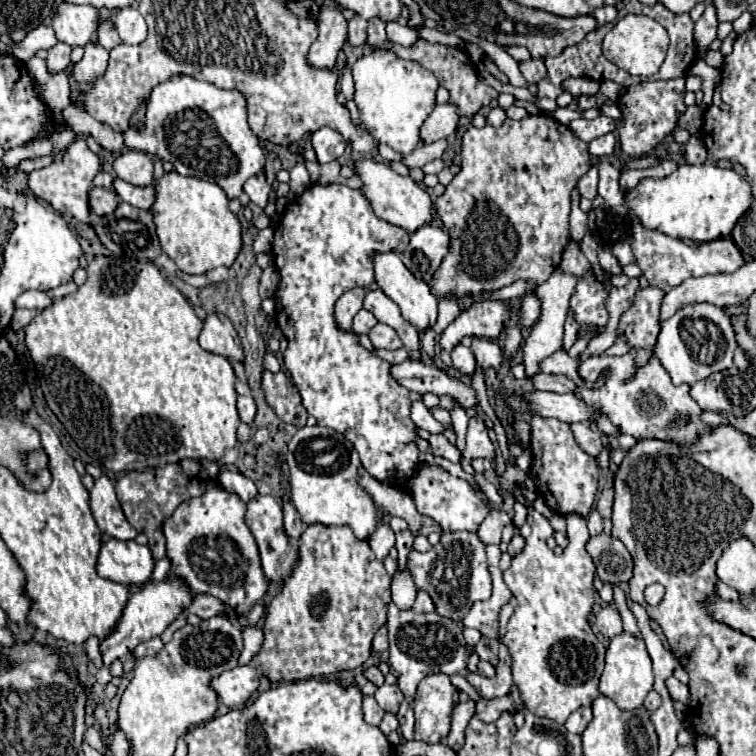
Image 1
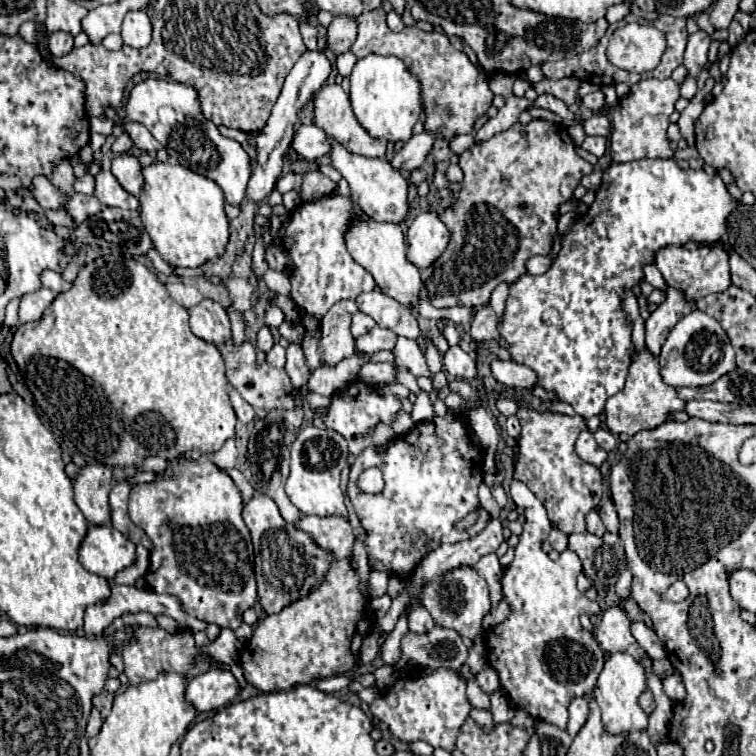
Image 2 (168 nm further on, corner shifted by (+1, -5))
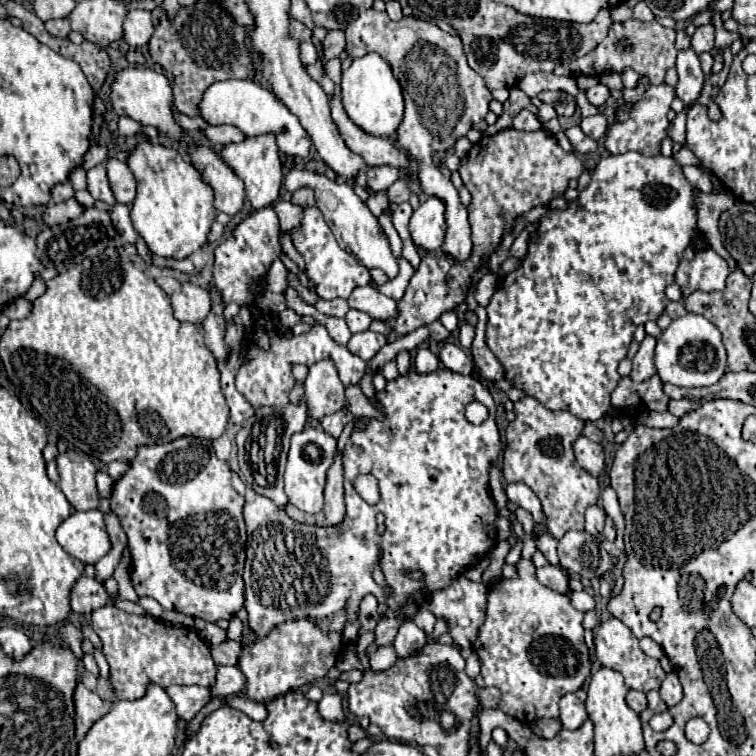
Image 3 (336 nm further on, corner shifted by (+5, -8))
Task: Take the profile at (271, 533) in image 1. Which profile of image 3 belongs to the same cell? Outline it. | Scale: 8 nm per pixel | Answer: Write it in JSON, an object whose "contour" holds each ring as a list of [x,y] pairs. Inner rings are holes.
{"contour":[[[411,370],[411,374],[407,378],[399,376],[395,382],[387,382],[387,392],[385,394],[377,394],[377,408],[385,412],[385,420],[379,422],[379,420],[371,420],[367,430],[363,432],[353,432],[347,446],[345,446],[345,454],[343,454],[343,466],[345,466],[345,504],[347,504],[347,514],[345,514],[345,520],[341,522],[341,526],[337,528],[321,528],[321,526],[307,526],[307,524],[297,524],[293,522],[285,510],[277,508],[269,498],[265,496],[257,496],[253,502],[247,502],[245,504],[245,510],[243,510],[243,516],[245,516],[245,524],[247,524],[247,562],[245,562],[245,574],[243,574],[243,580],[245,580],[245,610],[249,612],[249,628],[255,630],[257,636],[265,636],[265,632],[269,632],[269,628],[277,626],[279,622],[285,622],[285,620],[297,620],[301,616],[309,616],[313,620],[317,620],[317,626],[319,628],[325,628],[325,630],[343,630],[345,622],[347,620],[353,620],[357,618],[357,612],[359,612],[359,602],[365,594],[375,594],[379,602],[385,602],[391,610],[395,610],[399,604],[403,604],[407,600],[407,596],[415,590],[421,590],[421,588],[427,588],[429,592],[435,592],[437,588],[447,588],[451,584],[451,580],[459,574],[465,572],[465,568],[469,568],[469,564],[477,564],[495,544],[495,502],[489,494],[489,464],[491,460],[495,460],[501,452],[501,440],[499,440],[499,432],[497,432],[497,424],[495,424],[495,404],[493,404],[493,398],[489,394],[487,388],[483,388],[483,384],[473,378],[473,376],[461,376],[461,374],[455,374],[455,372],[449,372],[449,370],[437,370],[433,374],[427,374],[427,376],[419,376],[415,370]],[[469,402],[483,402],[483,404],[489,404],[489,418],[475,426],[471,424],[467,418],[465,418],[465,406]],[[357,474],[373,474],[377,476],[379,480],[379,488],[381,488],[381,500],[371,506],[367,504],[365,500],[359,498],[359,494],[355,492],[353,488],[353,478]],[[375,514],[383,514],[385,516],[385,532],[379,534],[377,532],[377,520],[375,520]],[[375,564],[379,564],[385,572],[385,580],[387,580],[387,586],[391,588],[391,594],[385,594],[385,590],[381,586],[375,584],[373,580],[373,568]],[[419,570],[423,574],[423,580],[413,580],[409,578],[411,572]]]}

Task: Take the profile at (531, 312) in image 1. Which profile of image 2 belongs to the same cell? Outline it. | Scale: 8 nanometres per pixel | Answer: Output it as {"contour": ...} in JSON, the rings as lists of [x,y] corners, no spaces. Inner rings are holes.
{"contour":[[[641,159],[641,161],[629,161],[629,163],[611,163],[603,171],[601,185],[595,191],[595,201],[591,203],[587,213],[577,217],[573,221],[573,225],[569,227],[569,231],[561,237],[561,251],[553,259],[551,267],[543,275],[529,275],[529,273],[525,273],[525,275],[521,275],[511,285],[511,291],[509,291],[509,297],[507,297],[507,303],[505,303],[505,313],[503,313],[503,317],[501,317],[499,325],[497,325],[499,335],[507,343],[507,351],[511,355],[511,359],[521,363],[521,365],[531,367],[537,373],[537,385],[543,387],[545,391],[553,391],[557,399],[567,401],[569,405],[573,405],[577,415],[593,417],[593,415],[603,413],[605,401],[625,387],[625,377],[627,377],[627,371],[629,371],[629,365],[631,365],[631,353],[633,353],[631,329],[633,329],[633,325],[631,325],[631,319],[627,317],[627,313],[623,311],[623,305],[621,305],[623,293],[627,289],[633,289],[635,285],[641,283],[641,279],[645,277],[643,275],[643,267],[647,263],[651,263],[651,257],[657,253],[657,249],[663,249],[667,245],[685,245],[689,241],[693,241],[693,243],[707,243],[707,245],[717,243],[723,237],[723,233],[725,233],[725,221],[727,221],[727,217],[729,217],[729,213],[733,209],[735,209],[735,203],[733,203],[731,195],[727,193],[725,183],[721,181],[721,177],[715,171],[705,171],[705,169],[683,171],[677,165],[675,159]]]}

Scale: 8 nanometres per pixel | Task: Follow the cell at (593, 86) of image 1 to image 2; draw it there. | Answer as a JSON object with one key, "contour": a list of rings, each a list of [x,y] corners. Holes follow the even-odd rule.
{"contour":[[[543,79],[541,83],[535,85],[535,91],[537,91],[539,95],[541,95],[541,93],[549,93],[549,95],[561,99],[567,107],[571,107],[571,105],[577,103],[577,97],[575,97],[577,85],[579,85],[577,79],[561,79],[561,81]]]}

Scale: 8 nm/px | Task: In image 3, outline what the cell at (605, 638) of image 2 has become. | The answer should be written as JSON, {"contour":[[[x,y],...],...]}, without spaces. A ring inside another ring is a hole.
{"contour":[[[613,616],[607,618],[605,622],[601,622],[601,626],[595,632],[595,656],[603,666],[621,672],[625,678],[625,684],[633,690],[641,690],[641,692],[659,690],[661,682],[665,680],[665,672],[663,672],[659,660],[645,656],[639,648],[639,640],[631,634],[631,630],[621,620],[617,620]]]}

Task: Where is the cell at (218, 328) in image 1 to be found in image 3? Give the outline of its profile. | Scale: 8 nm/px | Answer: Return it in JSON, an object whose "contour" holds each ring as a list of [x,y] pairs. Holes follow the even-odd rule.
{"contour":[[[183,284],[181,292],[171,296],[171,304],[177,320],[203,326],[207,314],[211,312],[211,294],[195,284]]]}

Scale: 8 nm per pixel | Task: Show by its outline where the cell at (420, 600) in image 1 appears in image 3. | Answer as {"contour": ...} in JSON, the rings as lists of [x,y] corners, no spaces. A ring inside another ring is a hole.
{"contour":[[[405,620],[401,624],[397,638],[393,642],[399,658],[407,658],[407,656],[417,654],[425,644],[427,644],[427,634],[413,620]]]}

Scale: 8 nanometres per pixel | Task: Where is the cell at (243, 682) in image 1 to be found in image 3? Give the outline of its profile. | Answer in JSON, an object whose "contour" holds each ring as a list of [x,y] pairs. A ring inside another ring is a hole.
{"contour":[[[169,686],[169,698],[173,700],[181,720],[193,720],[203,706],[211,702],[211,688],[205,686]]]}

